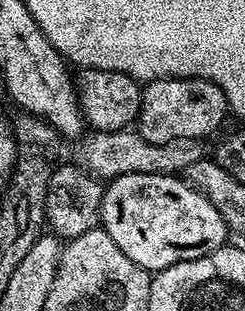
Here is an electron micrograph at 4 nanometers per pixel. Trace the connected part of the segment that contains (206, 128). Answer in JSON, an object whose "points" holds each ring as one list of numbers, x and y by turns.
{"points":[[153,79,143,87,143,100,137,120,137,130,145,141,153,145,165,145,185,141,186,139,206,140,206,135,211,135,223,122,229,119,229,108,225,93,215,83,208,79]]}

